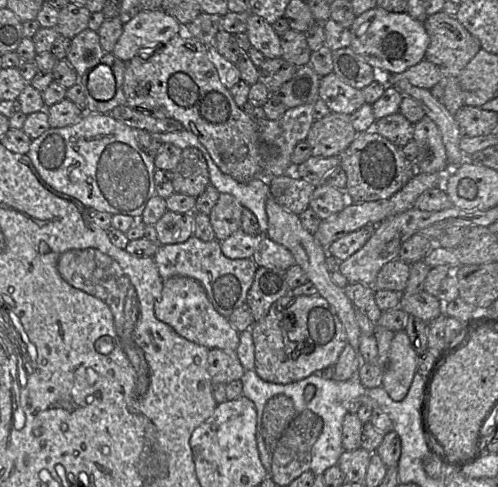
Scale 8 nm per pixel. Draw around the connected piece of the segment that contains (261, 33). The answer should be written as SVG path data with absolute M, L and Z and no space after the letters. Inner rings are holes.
M252 13L249 15L246 34L252 47L260 51L266 59L281 58L280 36L262 17Z

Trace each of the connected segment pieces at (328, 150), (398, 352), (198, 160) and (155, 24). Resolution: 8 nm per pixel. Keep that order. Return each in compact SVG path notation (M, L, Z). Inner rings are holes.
M330 112L313 122L305 141L311 148L312 156L339 156L357 134L350 115Z
M405 330L395 332L381 385L392 400L406 397L417 372L417 358Z
M194 147L182 150L179 164L172 179L174 191L178 194L198 197L210 184L206 159Z
M141 11L124 24L122 35L111 53L126 63L136 56L149 55L150 52L155 51L153 49L157 49L183 32L184 27L165 11Z

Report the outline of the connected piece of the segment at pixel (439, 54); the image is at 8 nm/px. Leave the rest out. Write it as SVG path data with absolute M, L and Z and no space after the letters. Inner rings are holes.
M440 11L423 22L430 43L425 60L434 64L443 78L457 77L481 49L480 42L456 18Z

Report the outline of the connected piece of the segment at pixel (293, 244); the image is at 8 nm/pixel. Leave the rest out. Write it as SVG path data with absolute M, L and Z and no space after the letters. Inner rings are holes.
M272 197L267 199L265 209L268 217L266 236L292 253L296 264L303 269L308 281L316 287L318 294L335 309L344 326L348 344L358 351L362 332L355 319L354 305L346 296L344 288L336 285L331 278L331 272L326 264L326 248L302 225L298 215L280 206Z

